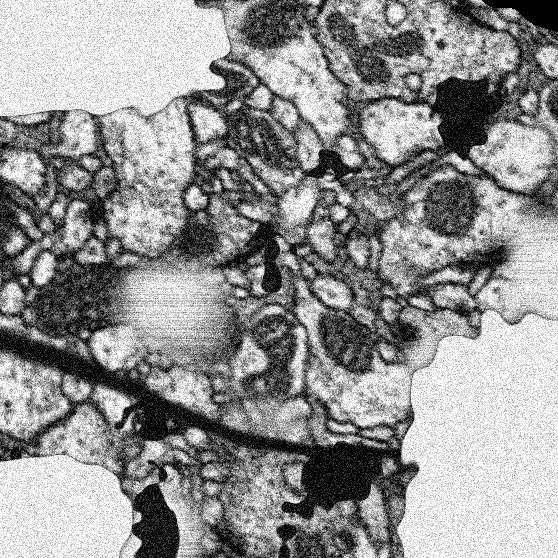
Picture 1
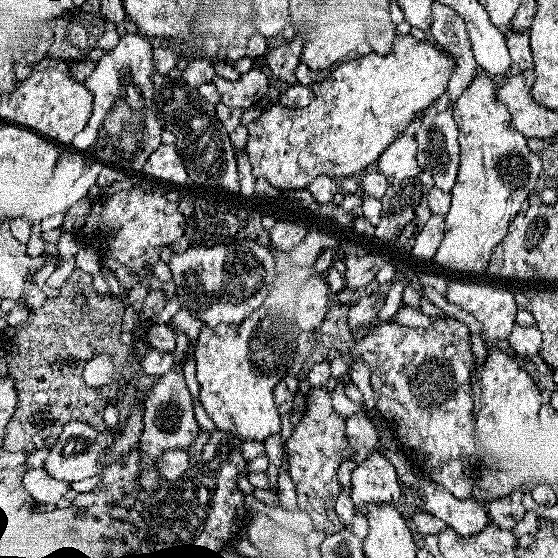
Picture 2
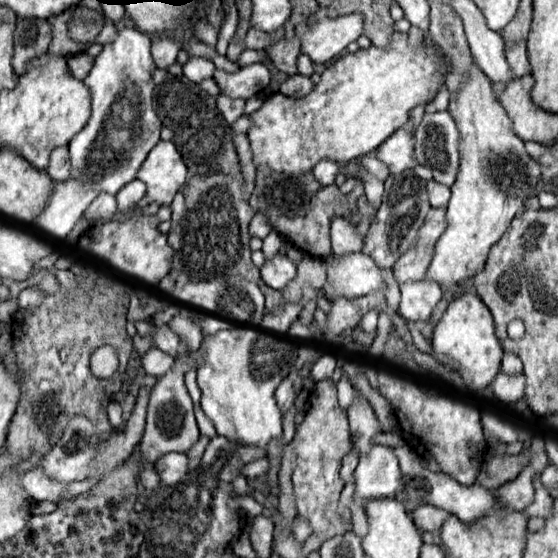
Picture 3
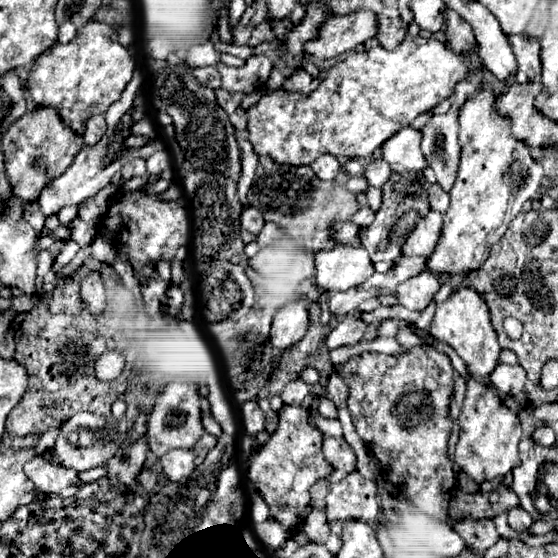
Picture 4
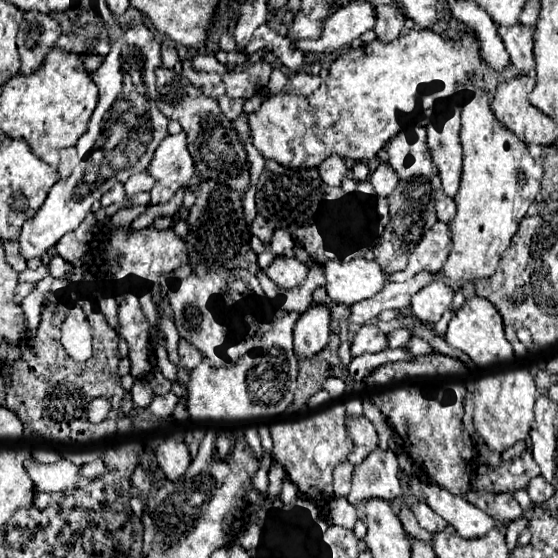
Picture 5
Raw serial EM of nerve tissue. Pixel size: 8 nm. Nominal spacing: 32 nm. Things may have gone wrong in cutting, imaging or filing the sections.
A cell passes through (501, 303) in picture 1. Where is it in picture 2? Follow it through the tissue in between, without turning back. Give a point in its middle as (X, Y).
(377, 481)

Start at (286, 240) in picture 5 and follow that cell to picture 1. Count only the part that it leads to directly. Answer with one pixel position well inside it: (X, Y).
(234, 274)

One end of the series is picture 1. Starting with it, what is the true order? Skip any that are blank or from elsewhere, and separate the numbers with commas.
1, 3, 2, 4, 5

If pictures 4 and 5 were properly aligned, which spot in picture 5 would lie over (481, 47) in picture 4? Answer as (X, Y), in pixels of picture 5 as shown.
(475, 42)

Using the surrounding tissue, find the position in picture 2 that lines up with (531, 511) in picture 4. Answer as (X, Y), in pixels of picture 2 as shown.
(555, 482)

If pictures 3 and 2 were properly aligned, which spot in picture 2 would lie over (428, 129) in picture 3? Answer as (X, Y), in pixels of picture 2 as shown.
(429, 132)

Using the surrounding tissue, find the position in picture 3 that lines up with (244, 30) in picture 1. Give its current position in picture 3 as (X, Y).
(489, 149)

